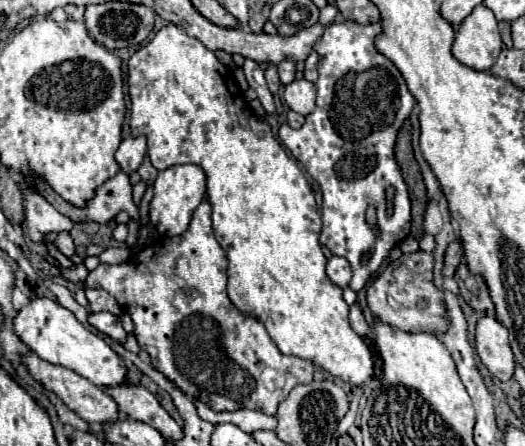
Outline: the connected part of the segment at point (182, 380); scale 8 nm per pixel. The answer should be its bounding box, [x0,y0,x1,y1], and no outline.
[84,199,314,415]

